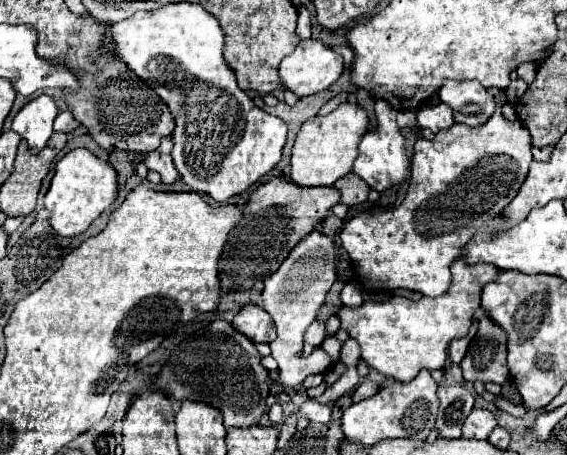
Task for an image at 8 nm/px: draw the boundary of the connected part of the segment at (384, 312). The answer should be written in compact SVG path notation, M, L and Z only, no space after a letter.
M458 257L454 263L452 263L452 269L454 269L454 279L450 283L450 289L440 295L440 297L420 297L418 301L410 301L406 297L398 297L394 295L392 299L386 299L386 301L372 301L372 299L366 299L360 307L346 307L342 305L336 315L340 319L340 329L344 329L352 339L358 341L360 345L360 357L370 365L374 367L376 371L380 371L382 375L386 377L394 377L398 381L412 381L420 369L442 369L444 367L444 361L446 361L446 355L448 355L448 345L454 337L462 337L466 335L468 327L470 327L470 319L472 315L480 309L480 293L482 293L482 287L486 285L486 281L494 281L498 277L498 269L496 267L490 267L490 265L464 265L462 263L462 257Z

